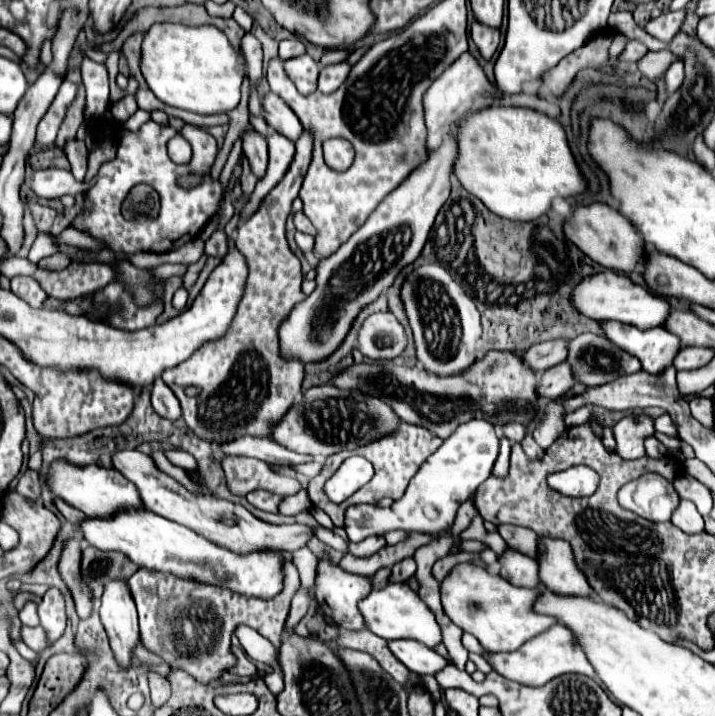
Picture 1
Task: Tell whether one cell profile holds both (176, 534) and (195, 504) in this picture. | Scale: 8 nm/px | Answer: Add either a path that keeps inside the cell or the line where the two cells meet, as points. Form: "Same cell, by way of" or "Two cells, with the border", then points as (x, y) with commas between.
Two cells, with the border (157, 513), (166, 519), (170, 519), (170, 521), (175, 521), (180, 525), (189, 527), (192, 531), (197, 532), (198, 535), (202, 535), (206, 539)

